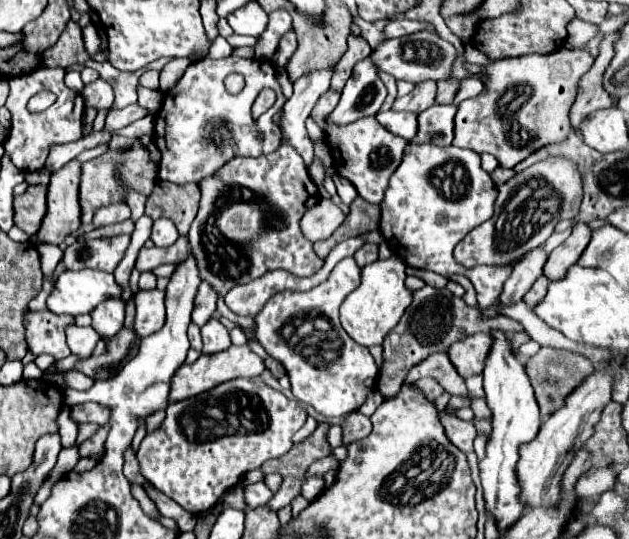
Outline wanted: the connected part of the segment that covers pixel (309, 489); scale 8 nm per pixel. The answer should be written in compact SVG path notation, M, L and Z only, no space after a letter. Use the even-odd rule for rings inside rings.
M312 477L312 479L308 479L308 481L304 483L302 495L304 495L308 501L312 501L314 497L318 497L318 495L322 493L322 489L324 489L324 481L322 481L320 477Z

